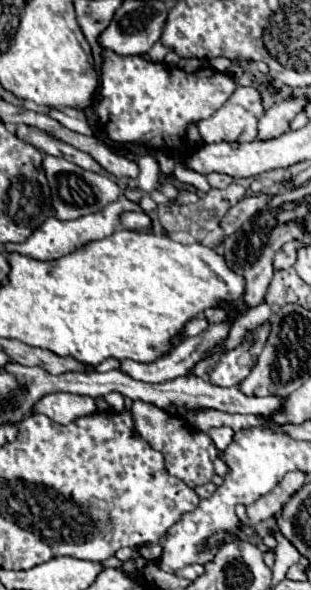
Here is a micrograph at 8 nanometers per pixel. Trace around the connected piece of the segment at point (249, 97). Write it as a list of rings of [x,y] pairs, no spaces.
[[[236,88],[234,94],[206,120],[198,122],[204,142],[254,142],[256,124],[264,114],[256,88]]]

